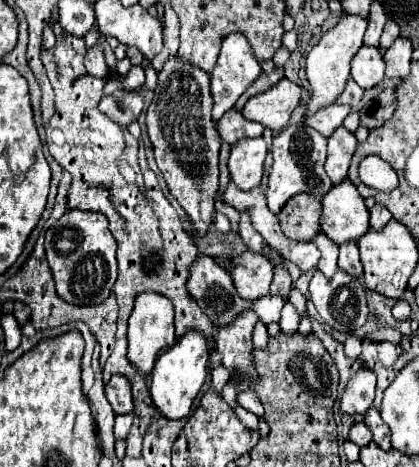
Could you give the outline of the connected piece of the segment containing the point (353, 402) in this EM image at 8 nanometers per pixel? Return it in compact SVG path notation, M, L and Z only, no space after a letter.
M363 366L347 382L341 394L341 412L345 414L367 412L373 406L373 398L375 398L375 374Z

